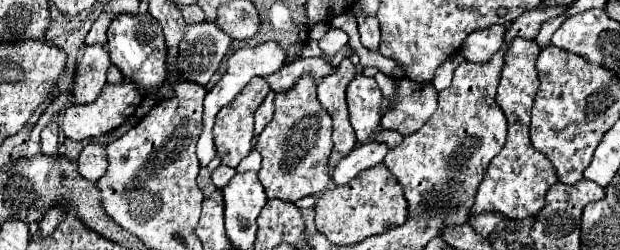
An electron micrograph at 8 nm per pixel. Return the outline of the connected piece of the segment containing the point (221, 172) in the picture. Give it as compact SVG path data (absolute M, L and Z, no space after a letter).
M219 165L219 167L211 173L211 179L213 179L213 183L221 189L221 187L225 187L225 185L233 179L235 173L237 173L235 169L229 169L229 167L225 167L225 165Z

